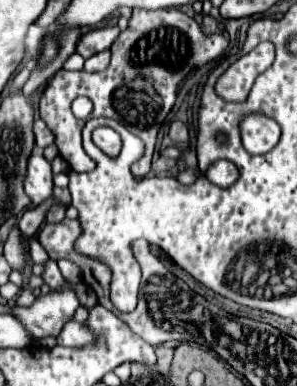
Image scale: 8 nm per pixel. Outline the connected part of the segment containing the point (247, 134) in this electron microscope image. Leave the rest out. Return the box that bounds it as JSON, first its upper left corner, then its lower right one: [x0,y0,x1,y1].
[239,113,281,155]

